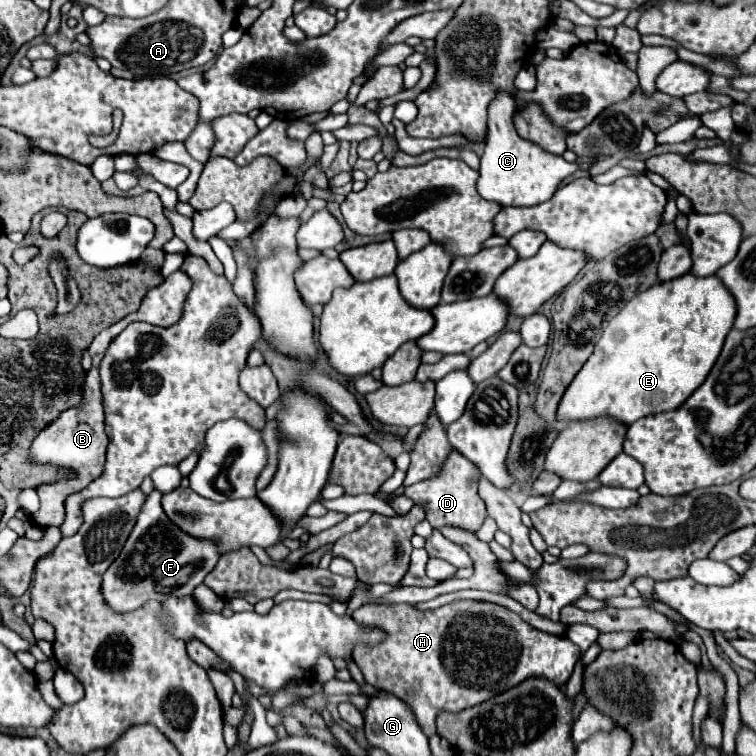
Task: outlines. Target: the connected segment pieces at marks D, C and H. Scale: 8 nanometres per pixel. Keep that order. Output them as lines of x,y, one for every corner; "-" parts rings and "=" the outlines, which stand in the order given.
451,449
451,453
447,455
447,459
439,469
439,475
435,479
425,479
421,483
407,487
405,495
409,499
419,499
419,503
427,513
427,521
433,527
453,525
453,527
463,527
467,531
477,531
487,517
485,503
477,493
479,477
481,477
479,467
473,461
469,461
465,455
459,455
459,451
=
499,93
489,107
489,135
485,141
485,153
481,157
477,191
481,197
489,201
497,201
501,205
529,207
539,205
555,193
559,183
579,169
577,163
567,163
559,155
551,155
519,137
513,124
513,114
516,110
515,101
509,93
=
459,599
439,609
429,609
429,611
421,611
421,609
417,611
415,605
411,603
397,603
397,605
365,603
353,611
353,617
359,619
359,623
375,623
391,631
391,639
387,639
387,643
381,643
379,647
359,647
353,659
363,671
369,685
389,691
411,705
411,709
415,711
419,719
419,725
423,727
423,731
427,731
429,737
435,735
433,725
441,709
459,711
459,709
483,703
489,697
501,691
507,691
507,687
515,687
515,683
521,683
523,679
531,675
551,677
551,681
559,685
567,683
575,667
575,661
579,659
579,653
581,653
581,649
567,637
539,631
531,627
529,623
525,623
517,613
495,603
487,603
487,601
481,603
481,601

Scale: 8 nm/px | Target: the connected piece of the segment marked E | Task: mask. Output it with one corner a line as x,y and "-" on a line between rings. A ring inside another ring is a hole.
687,273
671,283
655,283
631,299
605,327
593,355
565,389
557,421
609,417
631,425
645,415
675,411
707,379
733,319
735,301
713,275
699,279

